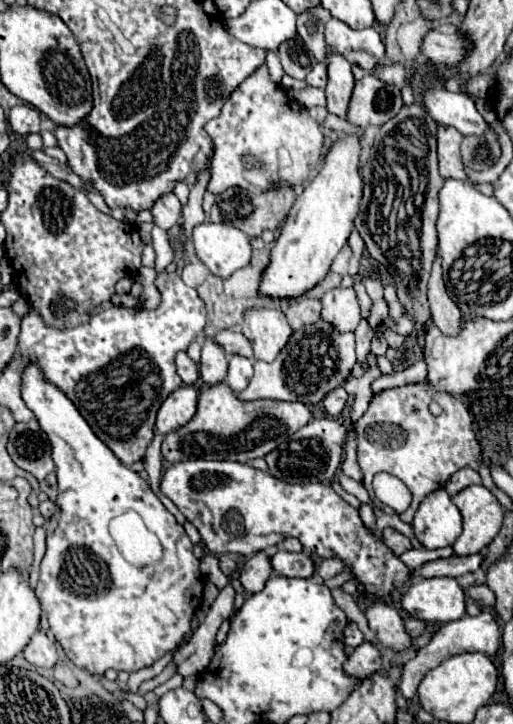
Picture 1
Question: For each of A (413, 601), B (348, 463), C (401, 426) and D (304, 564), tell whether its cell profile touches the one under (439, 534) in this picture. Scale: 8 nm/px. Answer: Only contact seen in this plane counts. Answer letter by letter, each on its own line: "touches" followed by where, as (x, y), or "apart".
A: apart
B: apart
C: touches (422, 500)
D: apart

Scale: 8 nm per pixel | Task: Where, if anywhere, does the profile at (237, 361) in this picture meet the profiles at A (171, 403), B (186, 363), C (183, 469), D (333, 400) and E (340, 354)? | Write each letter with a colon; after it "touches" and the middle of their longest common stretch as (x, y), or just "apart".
A: apart
B: apart
C: apart
D: apart
E: touches (250, 380)

